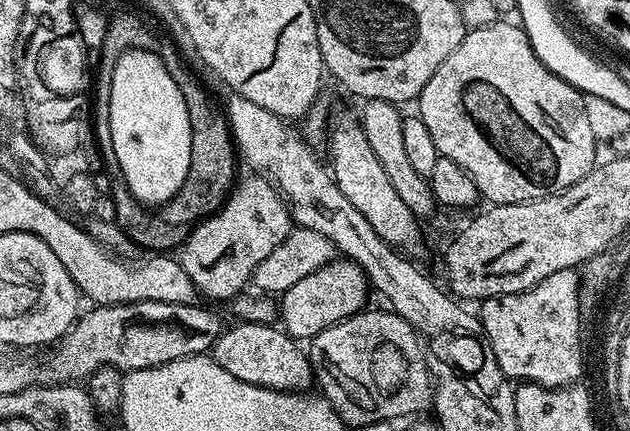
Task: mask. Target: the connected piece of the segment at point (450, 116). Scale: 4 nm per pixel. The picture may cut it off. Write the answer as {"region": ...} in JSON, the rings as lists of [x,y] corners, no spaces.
{"region":[[[496,22],[470,29],[461,46],[437,66],[421,90],[417,115],[429,130],[438,155],[453,158],[477,182],[484,201],[492,205],[516,204],[557,194],[573,186],[573,182],[581,182],[595,167],[595,128],[586,102],[584,93],[557,78],[537,58],[518,23]]]}

